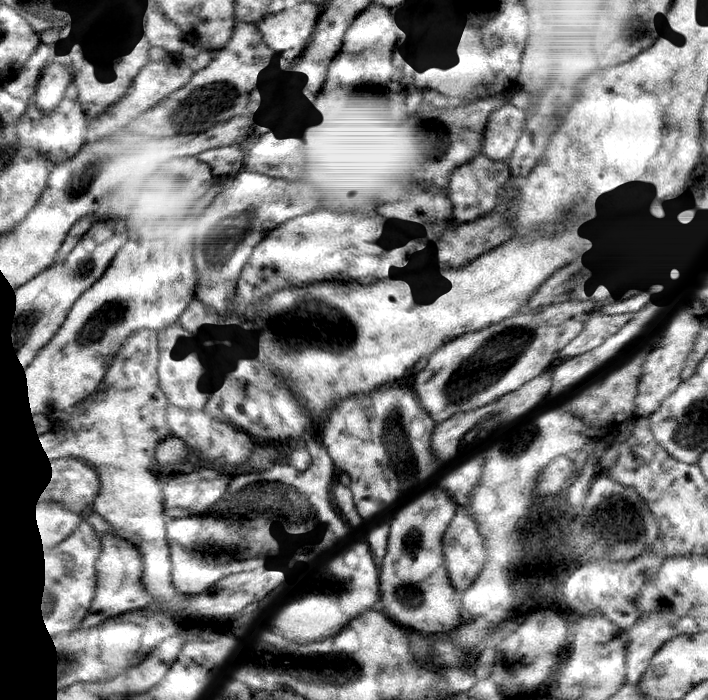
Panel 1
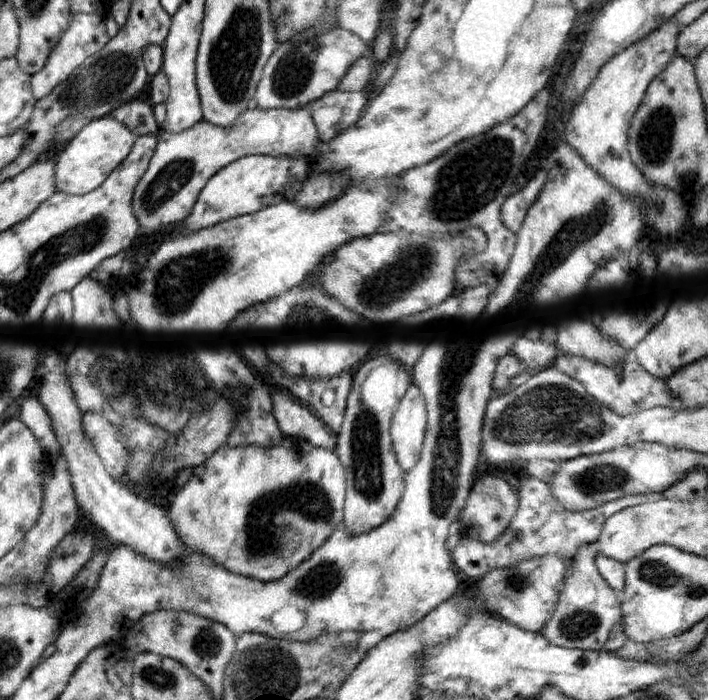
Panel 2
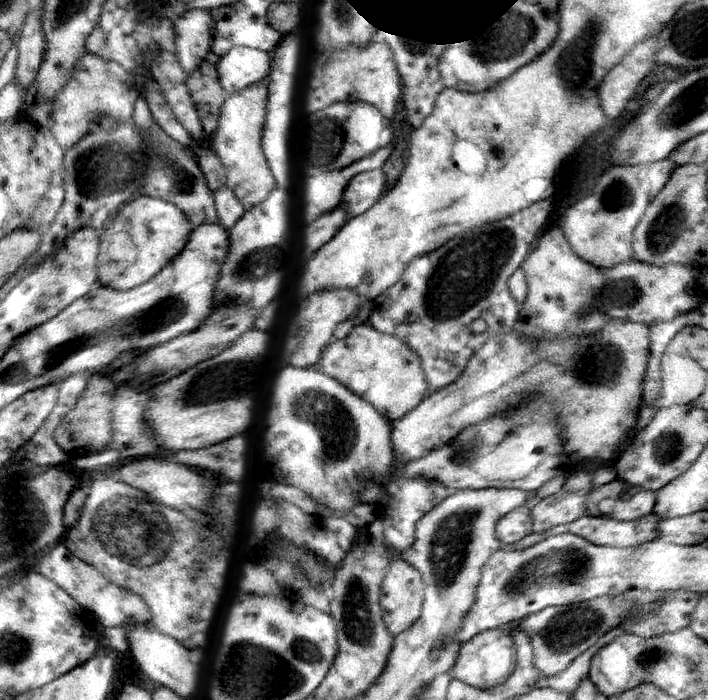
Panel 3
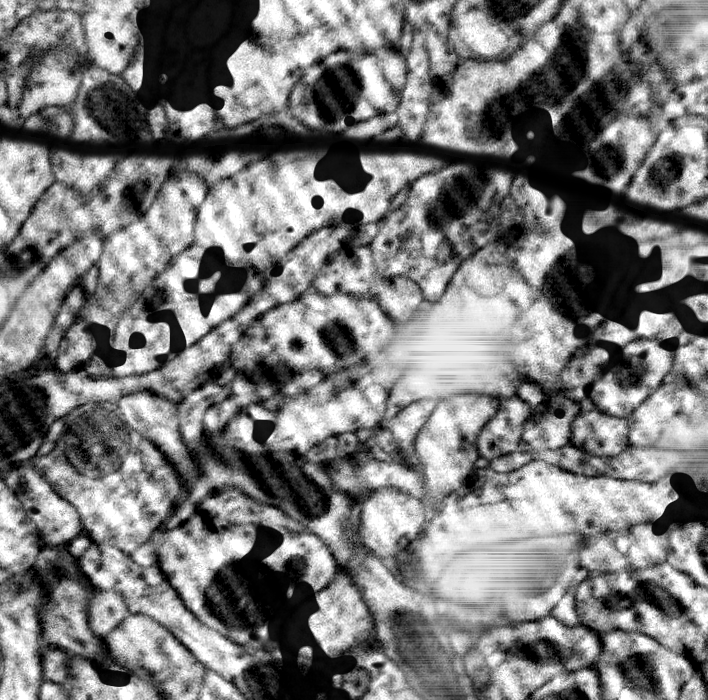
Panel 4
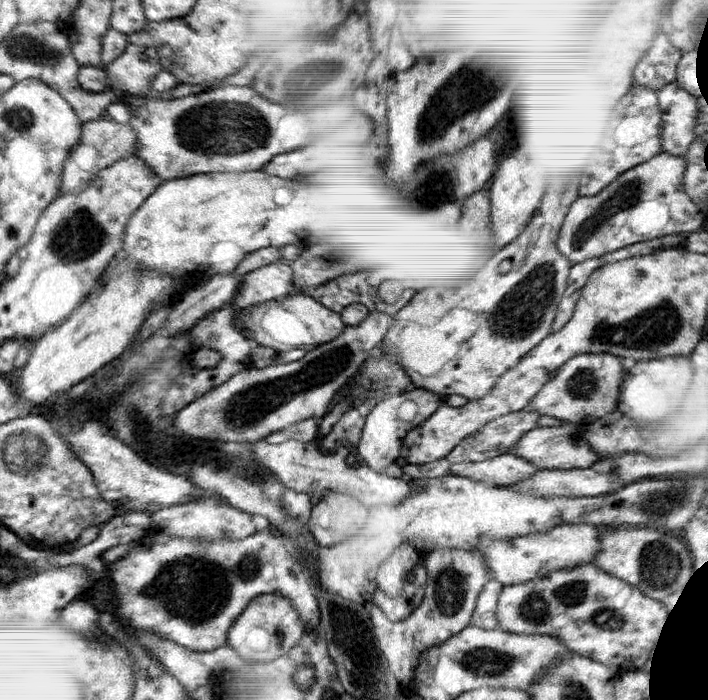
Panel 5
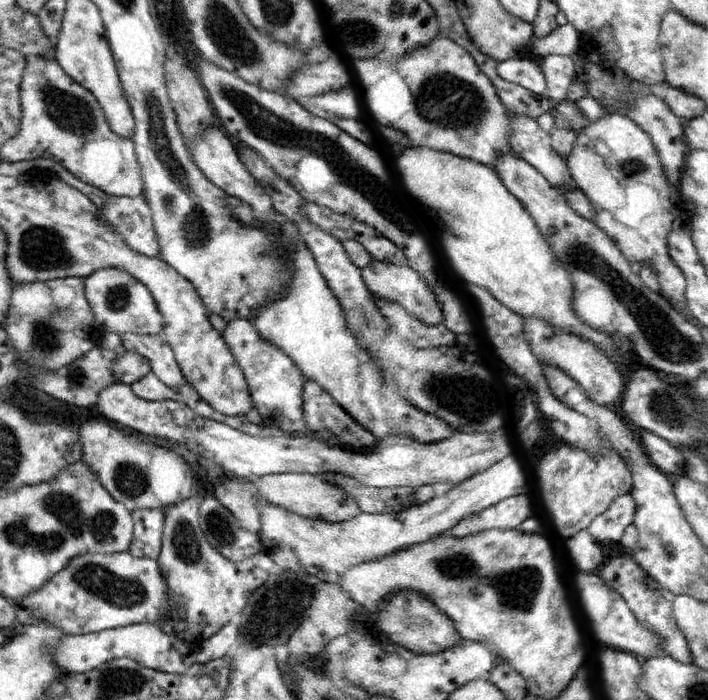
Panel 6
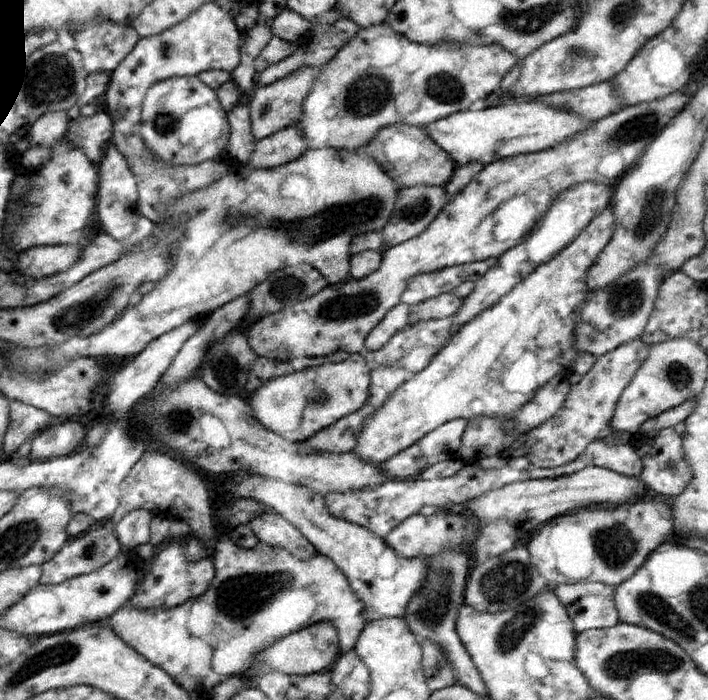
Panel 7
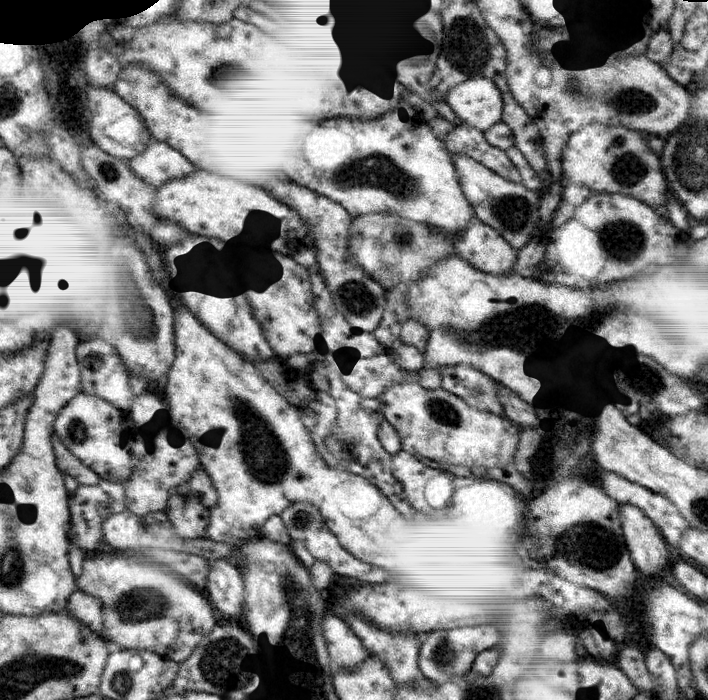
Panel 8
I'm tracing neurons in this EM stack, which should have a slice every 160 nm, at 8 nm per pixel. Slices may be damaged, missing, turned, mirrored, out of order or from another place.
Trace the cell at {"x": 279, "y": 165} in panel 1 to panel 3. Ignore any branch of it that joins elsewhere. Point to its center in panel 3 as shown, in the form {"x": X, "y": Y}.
{"x": 239, "y": 147}

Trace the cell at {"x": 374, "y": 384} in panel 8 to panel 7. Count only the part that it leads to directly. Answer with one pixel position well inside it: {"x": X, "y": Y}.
{"x": 443, "y": 283}

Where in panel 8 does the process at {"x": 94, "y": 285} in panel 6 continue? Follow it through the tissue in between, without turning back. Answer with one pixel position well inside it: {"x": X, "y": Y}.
{"x": 94, "y": 433}

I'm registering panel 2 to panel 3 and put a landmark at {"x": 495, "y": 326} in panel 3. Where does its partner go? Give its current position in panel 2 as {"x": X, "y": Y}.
{"x": 494, "y": 238}

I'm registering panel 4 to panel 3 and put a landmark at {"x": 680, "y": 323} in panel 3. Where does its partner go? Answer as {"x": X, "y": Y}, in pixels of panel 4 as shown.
{"x": 669, "y": 242}

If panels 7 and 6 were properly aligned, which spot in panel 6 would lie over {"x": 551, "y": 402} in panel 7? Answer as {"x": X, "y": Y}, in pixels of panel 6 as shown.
{"x": 234, "y": 344}

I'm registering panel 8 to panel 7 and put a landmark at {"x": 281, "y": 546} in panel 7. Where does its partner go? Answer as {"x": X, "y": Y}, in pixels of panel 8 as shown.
{"x": 451, "y": 652}

